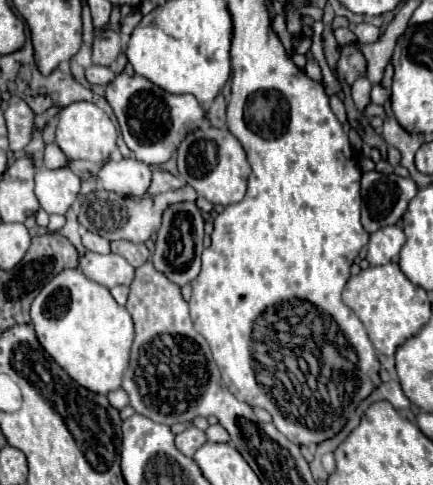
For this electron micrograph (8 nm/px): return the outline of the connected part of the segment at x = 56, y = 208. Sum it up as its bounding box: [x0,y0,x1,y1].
[34,167,80,215]

